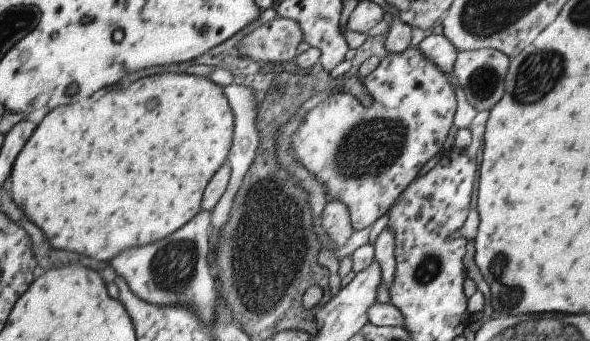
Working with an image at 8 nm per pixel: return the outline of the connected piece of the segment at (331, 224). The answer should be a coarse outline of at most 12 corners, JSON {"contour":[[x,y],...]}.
{"contour":[[326,203],[321,223],[338,246],[354,232],[349,209]]}

